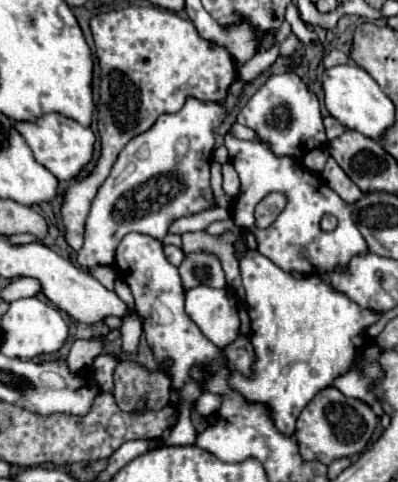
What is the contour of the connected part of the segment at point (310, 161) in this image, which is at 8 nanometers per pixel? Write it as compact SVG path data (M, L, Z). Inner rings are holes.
M322 147L322 149L314 149L314 151L306 153L302 161L304 161L304 165L306 165L310 171L320 173L320 171L324 169L324 163L326 163L326 159L328 159L328 157L330 157L328 149L326 149L326 147Z

